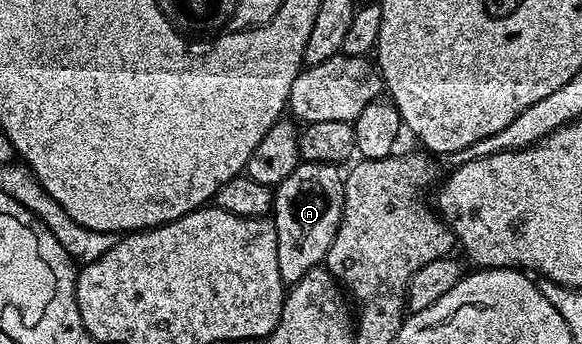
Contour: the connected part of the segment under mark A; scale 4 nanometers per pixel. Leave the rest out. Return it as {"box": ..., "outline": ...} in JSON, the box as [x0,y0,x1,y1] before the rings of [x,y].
{"box":[273,161,345,284],"outline":[[[300,161],[299,167],[273,190],[273,221],[277,232],[277,268],[284,284],[294,284],[314,266],[323,266],[333,244],[333,236],[341,224],[345,204],[344,175],[340,167],[330,162]]]}

